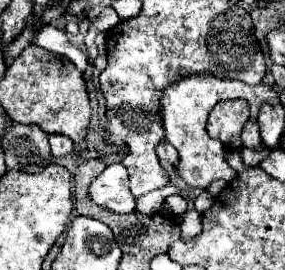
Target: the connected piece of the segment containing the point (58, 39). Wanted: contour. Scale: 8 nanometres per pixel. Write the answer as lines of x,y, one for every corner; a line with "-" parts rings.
46,25
35,35
32,39
32,44
45,47
45,49
49,49
51,52
71,59
75,65
79,65
81,73
83,73
83,71
87,69
87,65
89,65
85,51
81,51
81,49
71,45
71,41
68,40
66,32
52,25

